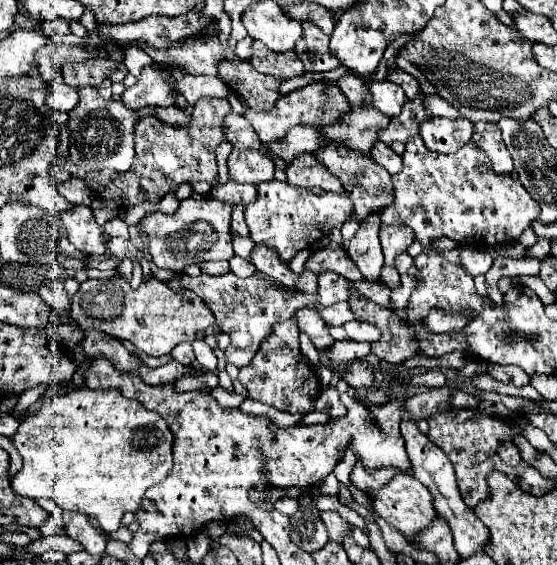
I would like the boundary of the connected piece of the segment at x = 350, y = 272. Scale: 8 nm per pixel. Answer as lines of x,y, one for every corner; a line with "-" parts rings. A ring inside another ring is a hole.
329,244
327,248
315,252
315,258
309,258
305,268
315,272
315,274
331,270
331,272
335,272
351,282
363,280
363,274
357,270
353,260
349,256
345,256
345,248
337,246
337,244

